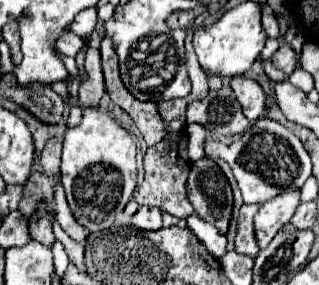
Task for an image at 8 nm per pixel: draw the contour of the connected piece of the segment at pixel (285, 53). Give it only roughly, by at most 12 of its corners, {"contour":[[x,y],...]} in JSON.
{"contour":[[287,44],[273,54],[273,64],[289,76],[297,64]]}

